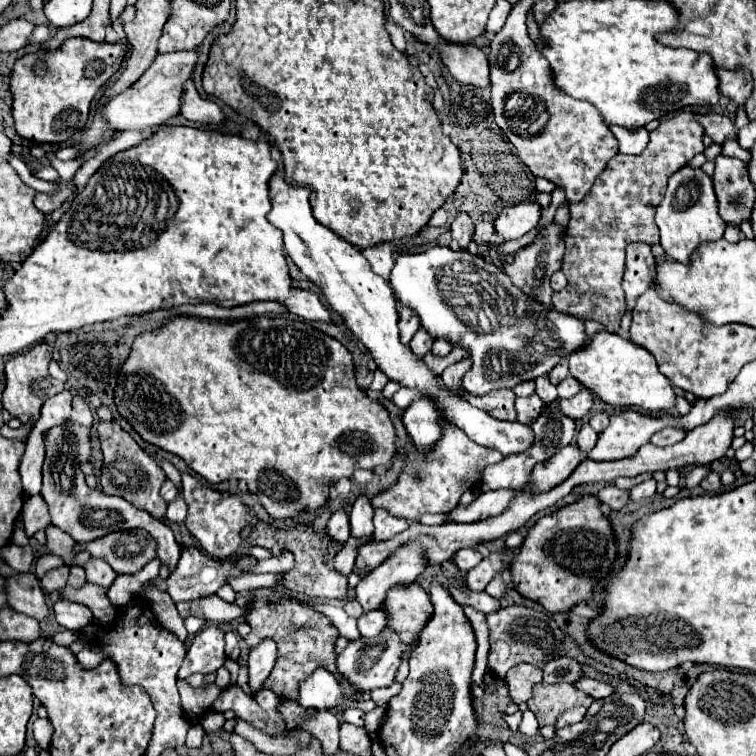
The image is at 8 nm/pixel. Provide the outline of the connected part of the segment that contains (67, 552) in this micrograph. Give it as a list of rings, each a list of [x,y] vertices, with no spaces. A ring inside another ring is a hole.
[[[57,526],[47,528],[47,548],[49,548],[49,552],[61,556],[67,566],[73,564],[73,558],[77,554],[75,546],[77,546],[77,542],[71,540],[71,536],[67,536],[67,532],[59,530]]]

